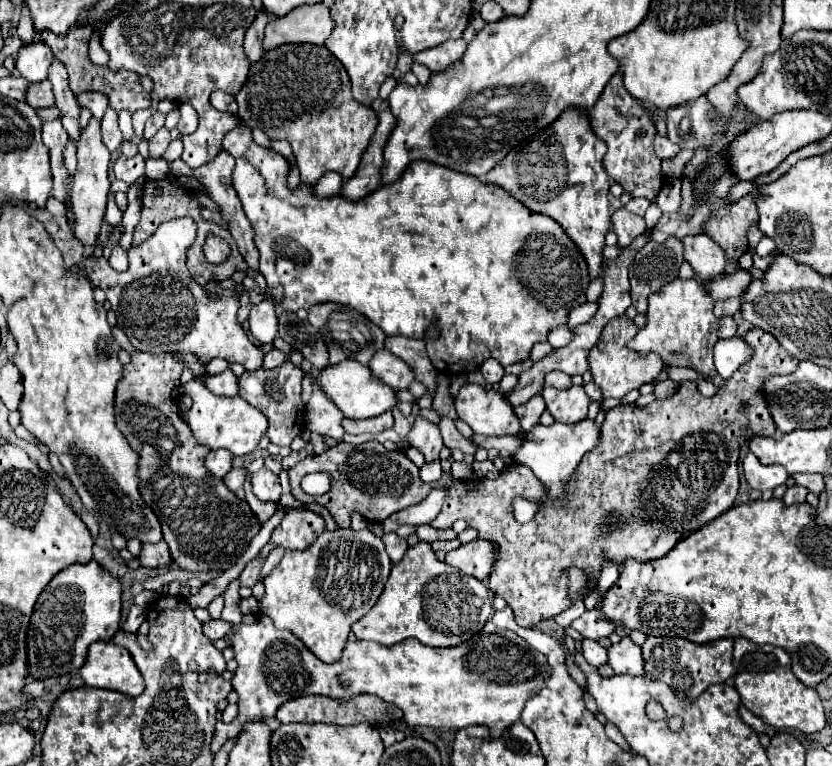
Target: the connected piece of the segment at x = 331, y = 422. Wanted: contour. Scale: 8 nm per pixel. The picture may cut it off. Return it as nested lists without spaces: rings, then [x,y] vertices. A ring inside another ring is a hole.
[[[311,374],[311,382],[313,382],[313,394],[311,394],[311,398],[307,402],[307,408],[305,408],[305,428],[311,430],[311,432],[317,432],[321,436],[329,436],[329,438],[335,438],[337,442],[341,442],[343,434],[345,434],[345,430],[341,426],[341,420],[345,416],[319,390],[315,374]]]

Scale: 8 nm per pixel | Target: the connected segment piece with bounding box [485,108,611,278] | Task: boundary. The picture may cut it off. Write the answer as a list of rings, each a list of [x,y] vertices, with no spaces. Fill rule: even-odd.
[[[567,108],[547,128],[537,130],[513,146],[509,154],[485,176],[487,182],[503,186],[529,210],[557,220],[579,250],[583,250],[591,278],[597,278],[603,270],[605,234],[611,224],[607,198],[611,184],[609,174],[603,168],[605,152],[607,144],[591,130],[587,112]]]

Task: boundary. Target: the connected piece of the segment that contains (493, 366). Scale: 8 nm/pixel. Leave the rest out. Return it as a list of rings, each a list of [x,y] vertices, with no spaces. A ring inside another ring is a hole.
[[[487,360],[487,362],[483,362],[483,366],[481,366],[479,370],[481,370],[483,378],[487,380],[487,384],[499,384],[499,380],[501,380],[503,374],[505,374],[503,366],[501,366],[499,362],[495,362],[495,360]]]

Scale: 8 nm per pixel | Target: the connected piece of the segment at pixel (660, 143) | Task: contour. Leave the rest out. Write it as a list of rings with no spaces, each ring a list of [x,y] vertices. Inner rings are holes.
[[[659,134],[655,136],[653,146],[655,146],[655,152],[657,152],[657,156],[659,156],[661,160],[675,158],[675,156],[681,152],[681,148],[679,148],[677,144],[673,144],[669,138],[663,138],[663,136],[659,136]]]

